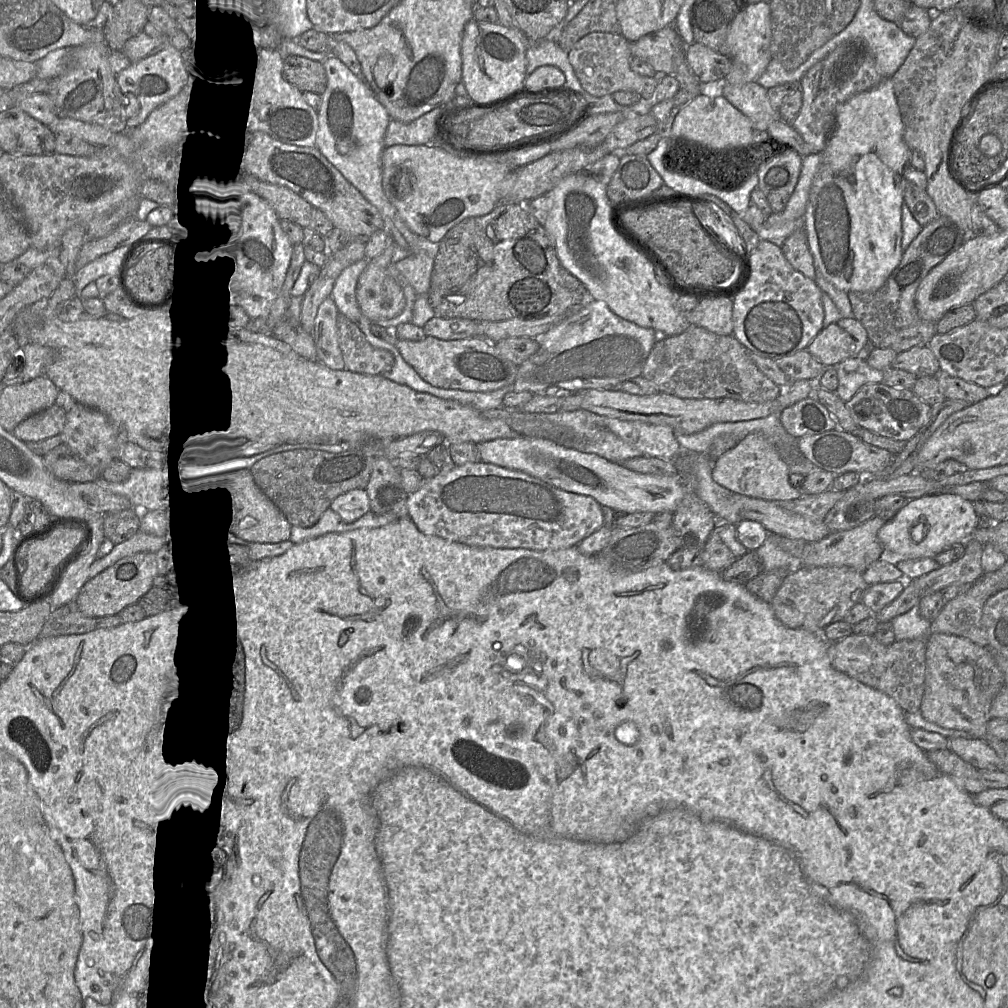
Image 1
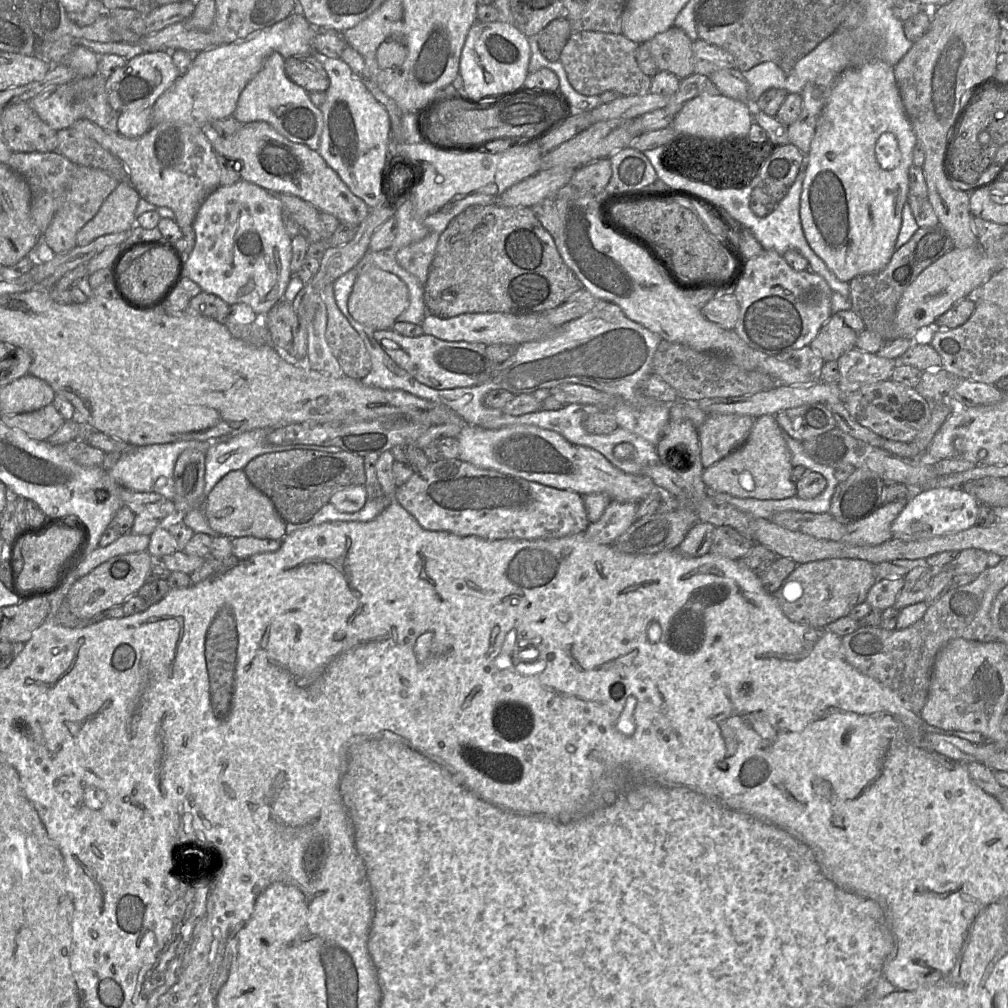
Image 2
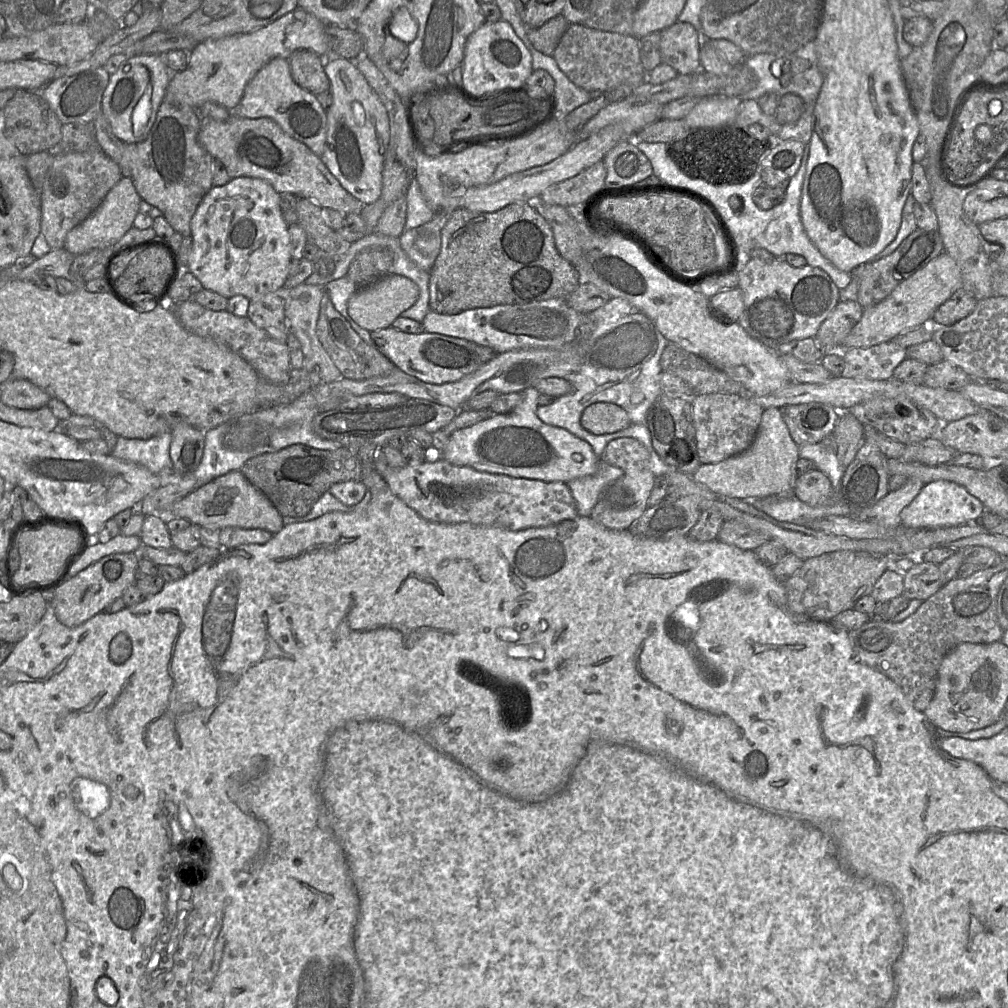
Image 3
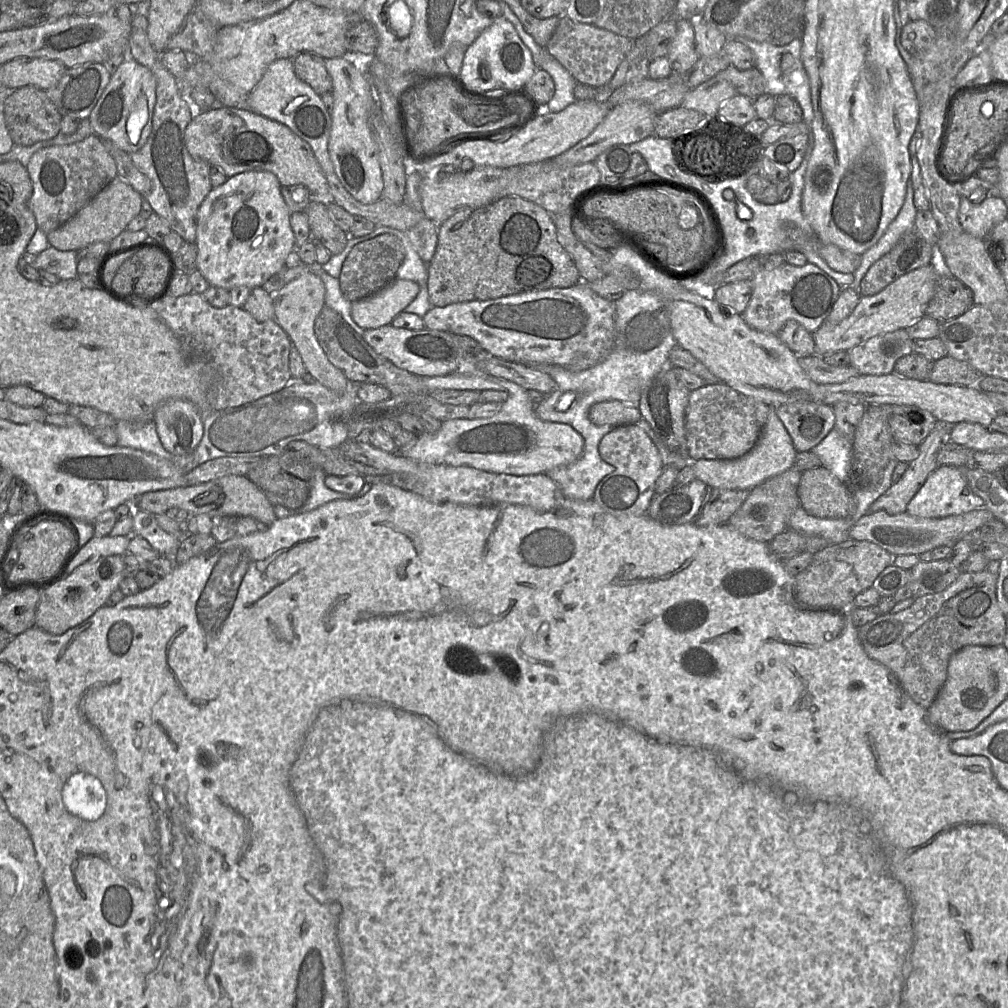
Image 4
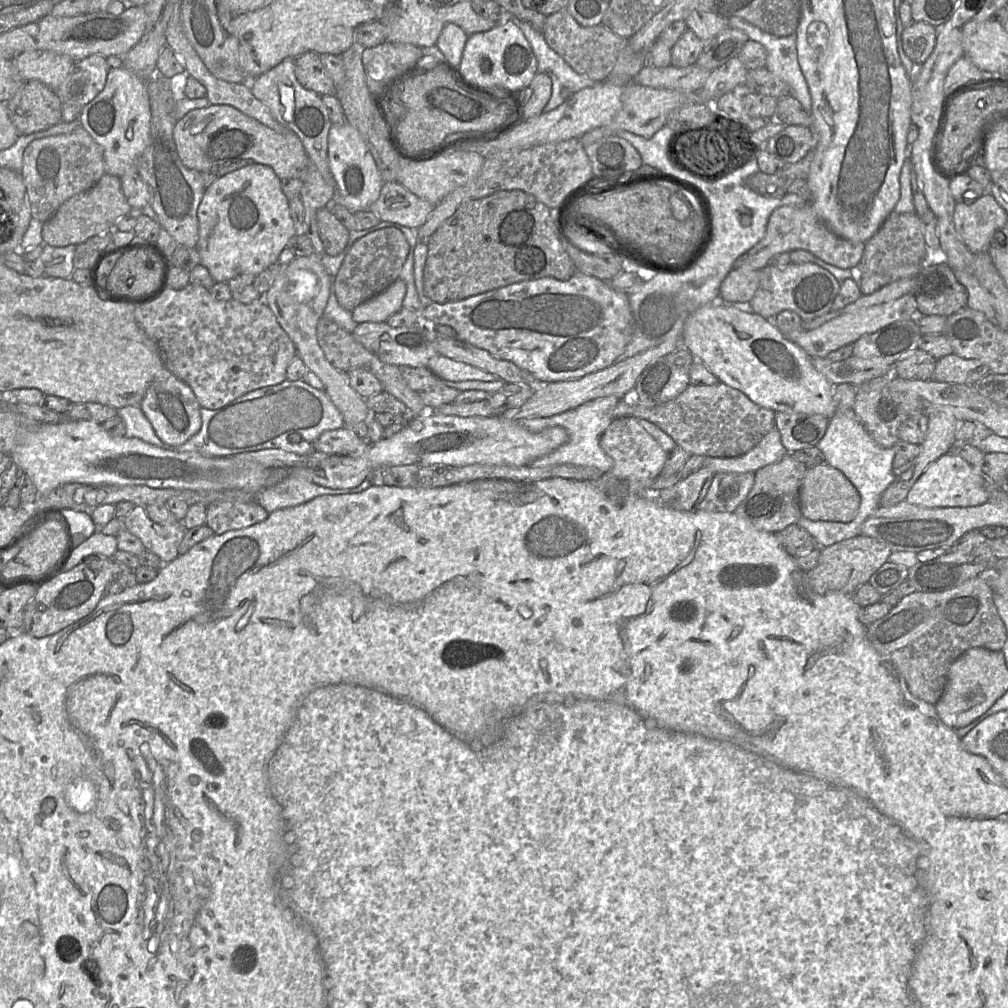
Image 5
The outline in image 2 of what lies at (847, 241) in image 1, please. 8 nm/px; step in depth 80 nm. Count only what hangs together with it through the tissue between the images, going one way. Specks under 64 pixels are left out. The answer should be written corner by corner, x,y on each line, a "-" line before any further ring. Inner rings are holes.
874,48
868,61
847,67
837,76
828,100
817,121
814,138
810,146
808,165
801,194
800,218
805,237
813,251
824,261
839,280
850,282
858,275
875,273
882,270
889,263
896,251
895,243
901,229
902,210
910,193
909,168
913,165
913,149
916,142
916,135
905,113
896,84
894,67
883,61
877,54
877,48

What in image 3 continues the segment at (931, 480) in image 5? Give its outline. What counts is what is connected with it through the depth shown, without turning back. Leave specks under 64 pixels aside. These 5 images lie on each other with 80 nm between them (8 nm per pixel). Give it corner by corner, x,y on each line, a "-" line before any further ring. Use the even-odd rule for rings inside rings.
934,481
925,484
914,500
902,510
901,527
909,530
957,527
976,523
984,510
984,505
964,487
949,481

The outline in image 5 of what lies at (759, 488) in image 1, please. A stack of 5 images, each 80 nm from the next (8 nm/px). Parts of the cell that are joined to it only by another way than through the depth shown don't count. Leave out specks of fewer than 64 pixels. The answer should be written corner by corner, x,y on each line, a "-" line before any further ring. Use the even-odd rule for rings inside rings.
774,427
747,453
737,457
706,457
703,466
714,474
755,473
760,468
781,460
787,453
780,432

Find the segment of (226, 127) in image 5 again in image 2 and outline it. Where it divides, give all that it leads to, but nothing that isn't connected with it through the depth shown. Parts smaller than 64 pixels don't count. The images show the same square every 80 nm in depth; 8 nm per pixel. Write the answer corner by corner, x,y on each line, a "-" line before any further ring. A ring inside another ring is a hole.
254,121
243,124
232,136
213,134
207,126
207,137
216,153
235,161
241,179
252,182
274,194
297,196
336,217
340,223
359,226
370,208
355,196
338,174
325,162
318,151
307,145
288,140
270,124

